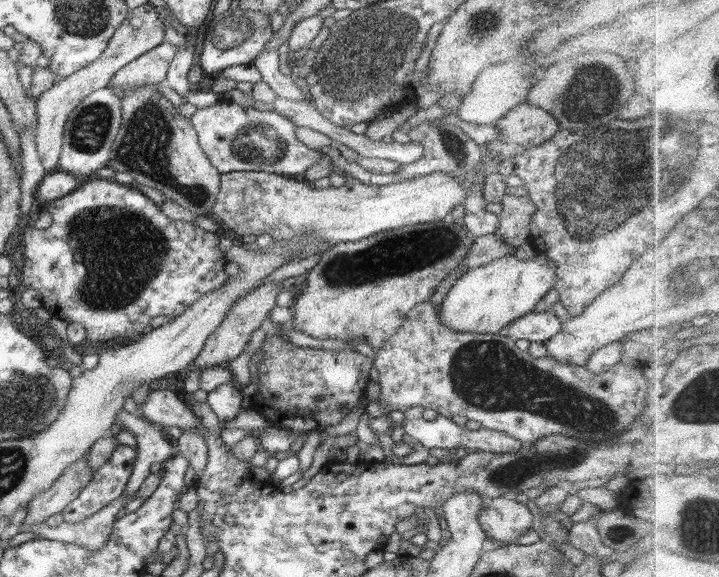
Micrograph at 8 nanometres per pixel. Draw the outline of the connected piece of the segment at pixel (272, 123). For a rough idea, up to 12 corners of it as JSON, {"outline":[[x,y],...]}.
{"outline":[[222,100],[189,119],[221,173],[289,177],[326,159],[289,118]]}

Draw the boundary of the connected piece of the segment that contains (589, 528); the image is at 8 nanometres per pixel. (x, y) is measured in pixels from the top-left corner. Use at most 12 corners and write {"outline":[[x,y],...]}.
{"outline":[[602,512],[569,528],[568,543],[585,555],[609,560],[595,523]]}

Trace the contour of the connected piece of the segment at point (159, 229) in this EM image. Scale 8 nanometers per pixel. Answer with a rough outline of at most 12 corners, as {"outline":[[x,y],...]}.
{"outline":[[92,180],[24,233],[21,288],[136,341],[229,277],[221,231]]}

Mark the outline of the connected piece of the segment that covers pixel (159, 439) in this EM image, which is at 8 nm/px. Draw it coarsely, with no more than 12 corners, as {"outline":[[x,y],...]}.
{"outline":[[124,409],[116,424],[138,452],[124,497],[137,492],[152,464],[178,454],[165,429]]}

